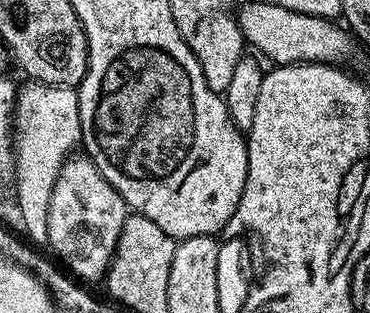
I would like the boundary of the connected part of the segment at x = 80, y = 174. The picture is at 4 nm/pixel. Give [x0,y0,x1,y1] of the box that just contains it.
[47,156,127,282]

